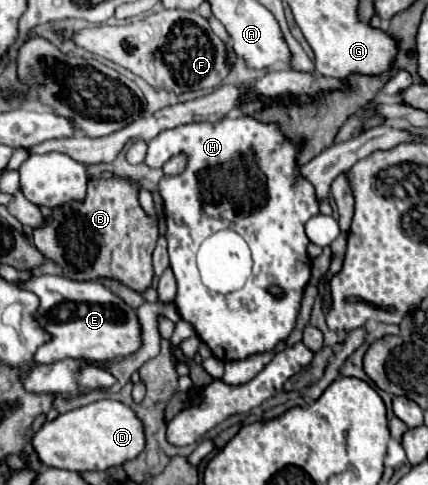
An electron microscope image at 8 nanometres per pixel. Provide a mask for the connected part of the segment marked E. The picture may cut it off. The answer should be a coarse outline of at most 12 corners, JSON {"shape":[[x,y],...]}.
{"shape":[[41,275],[35,361],[123,361],[137,311],[99,281]]}

